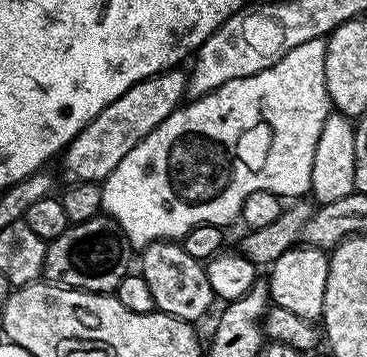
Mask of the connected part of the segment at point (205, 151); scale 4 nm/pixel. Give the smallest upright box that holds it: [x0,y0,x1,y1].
[101,39,332,249]

